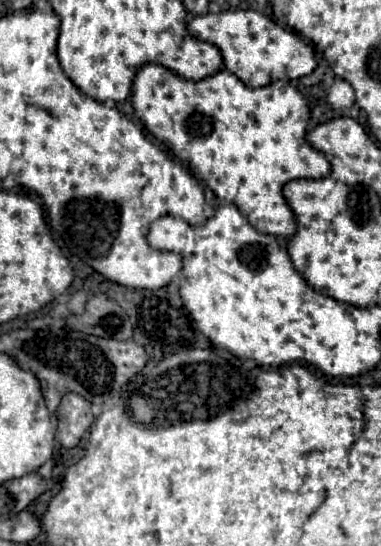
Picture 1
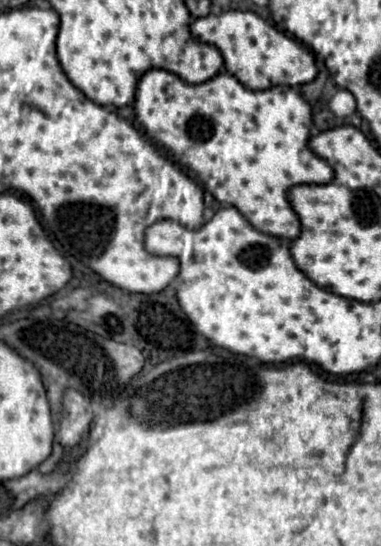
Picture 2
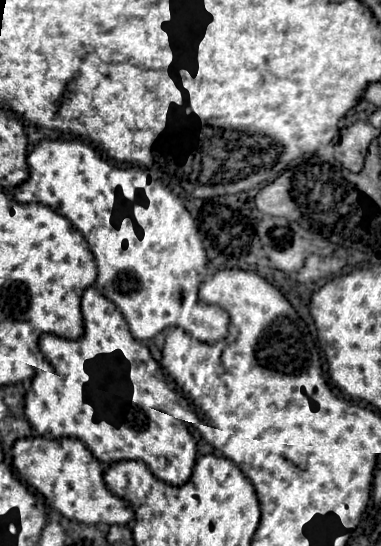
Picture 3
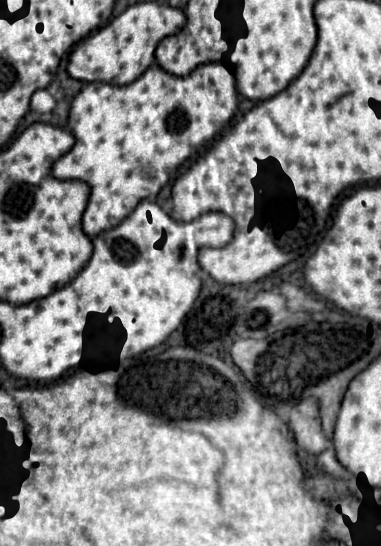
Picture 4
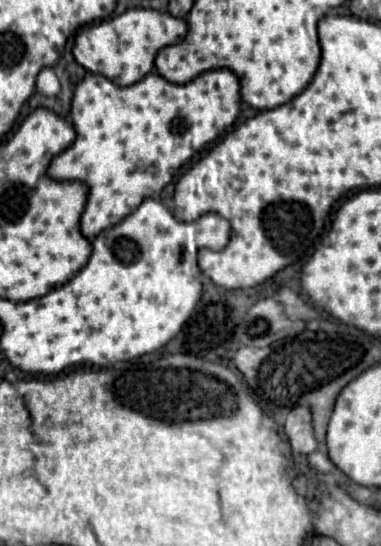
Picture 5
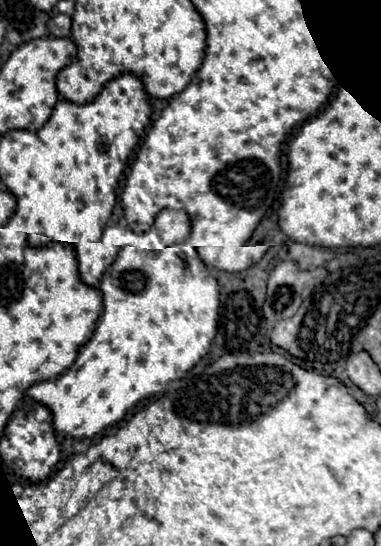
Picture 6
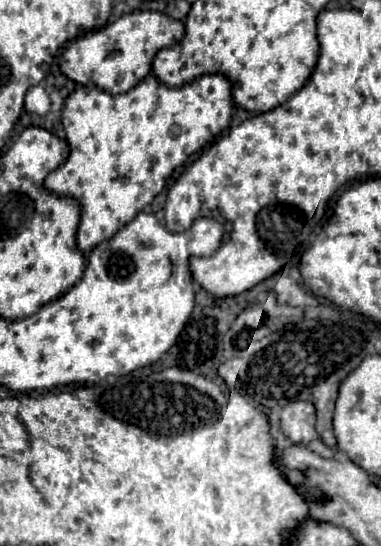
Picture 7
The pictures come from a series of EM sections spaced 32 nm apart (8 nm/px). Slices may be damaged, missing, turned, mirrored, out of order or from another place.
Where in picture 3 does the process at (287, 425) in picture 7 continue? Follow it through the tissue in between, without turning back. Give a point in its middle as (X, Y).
(351, 151)

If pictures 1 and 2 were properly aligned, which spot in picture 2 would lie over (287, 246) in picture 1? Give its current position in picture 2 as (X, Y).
(289, 246)

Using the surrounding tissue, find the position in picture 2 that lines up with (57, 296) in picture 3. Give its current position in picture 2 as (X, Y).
(327, 220)

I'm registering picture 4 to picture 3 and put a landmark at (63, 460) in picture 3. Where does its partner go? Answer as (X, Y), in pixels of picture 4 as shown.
(118, 63)

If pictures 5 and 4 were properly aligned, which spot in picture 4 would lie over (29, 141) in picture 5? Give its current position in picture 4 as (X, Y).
(29, 148)

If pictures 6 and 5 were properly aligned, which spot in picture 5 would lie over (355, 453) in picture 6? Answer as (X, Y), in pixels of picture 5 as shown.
(251, 496)

